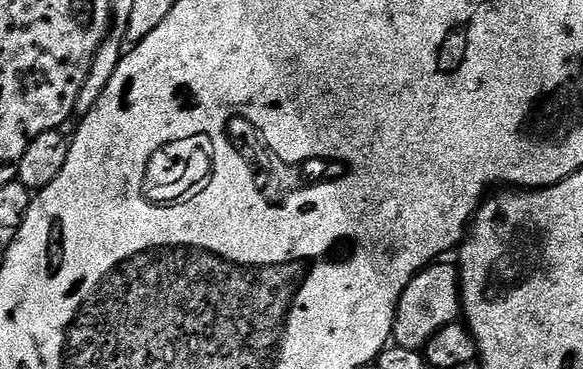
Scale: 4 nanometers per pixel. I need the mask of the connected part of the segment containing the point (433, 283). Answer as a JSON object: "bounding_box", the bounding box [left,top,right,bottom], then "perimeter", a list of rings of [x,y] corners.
{"bounding_box":[392,262,462,349],"perimeter":[[[434,262],[422,268],[405,287],[393,323],[392,343],[408,348],[424,349],[425,343],[443,326],[454,323],[462,315],[461,278],[456,267]]]}

